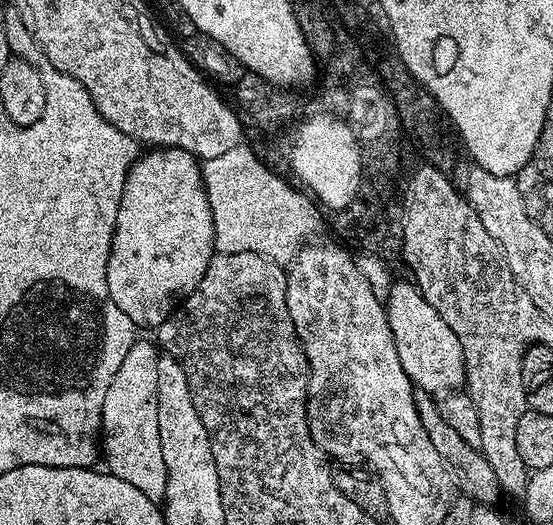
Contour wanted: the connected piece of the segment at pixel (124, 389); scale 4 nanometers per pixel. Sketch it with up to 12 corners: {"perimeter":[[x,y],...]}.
{"perimeter":[[133,340],[102,402],[107,471],[163,501],[158,348]]}

